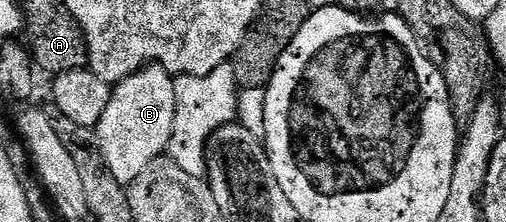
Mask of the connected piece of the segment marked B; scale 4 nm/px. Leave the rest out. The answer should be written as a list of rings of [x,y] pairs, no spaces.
[[[148,65],[142,71],[125,77],[120,83],[114,84],[109,105],[105,105],[105,113],[101,113],[99,126],[94,128],[96,139],[99,140],[99,148],[105,157],[107,168],[117,181],[124,185],[130,185],[145,173],[145,169],[154,159],[160,158],[166,152],[173,125],[175,124],[176,91],[175,80],[165,68],[158,65]]]

